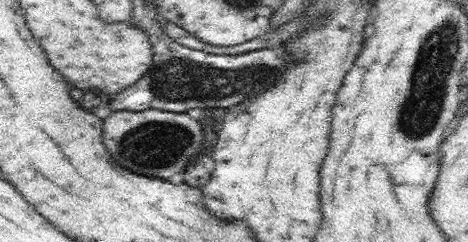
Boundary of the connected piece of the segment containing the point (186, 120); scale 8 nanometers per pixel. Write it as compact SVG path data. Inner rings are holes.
M149 108L141 112L121 110L103 120L103 144L122 168L141 176L167 180L187 168L205 138L198 120L187 113Z

